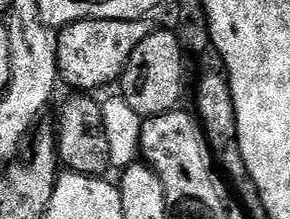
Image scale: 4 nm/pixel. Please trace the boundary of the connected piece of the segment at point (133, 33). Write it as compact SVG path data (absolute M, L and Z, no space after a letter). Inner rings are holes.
M86 18L62 27L55 39L60 75L65 82L67 78L75 92L95 92L98 86L118 83L129 64L129 56L133 56L133 48L151 34L153 26L149 23L147 18L135 18L131 22Z

